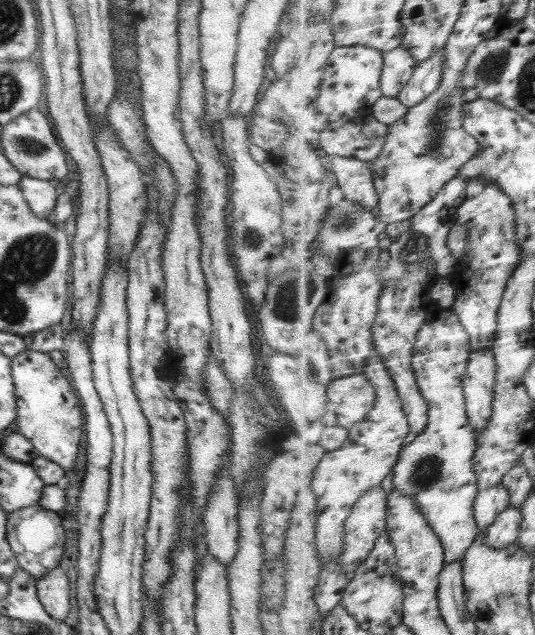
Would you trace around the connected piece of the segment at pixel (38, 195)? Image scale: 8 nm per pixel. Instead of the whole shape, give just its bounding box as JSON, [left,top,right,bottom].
[17,175,57,218]

